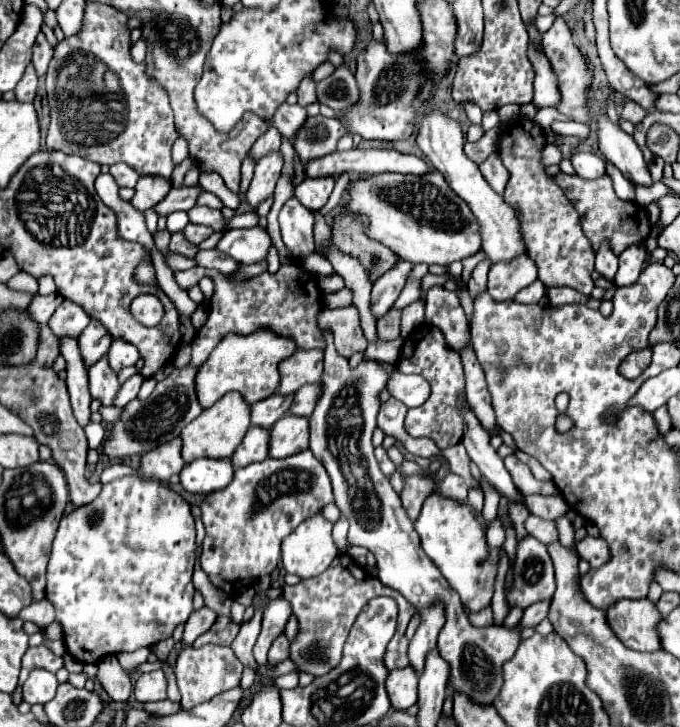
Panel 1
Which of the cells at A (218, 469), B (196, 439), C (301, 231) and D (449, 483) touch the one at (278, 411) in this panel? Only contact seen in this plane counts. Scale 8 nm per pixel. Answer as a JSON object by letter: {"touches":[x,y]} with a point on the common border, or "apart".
{"A":"apart","B":{"touches":[249,415]},"C":"apart","D":"apart"}

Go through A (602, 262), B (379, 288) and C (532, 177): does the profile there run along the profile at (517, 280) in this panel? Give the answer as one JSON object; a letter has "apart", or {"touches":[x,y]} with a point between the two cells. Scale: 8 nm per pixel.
{"A":"apart","B":"apart","C":{"touches":[534,262]}}

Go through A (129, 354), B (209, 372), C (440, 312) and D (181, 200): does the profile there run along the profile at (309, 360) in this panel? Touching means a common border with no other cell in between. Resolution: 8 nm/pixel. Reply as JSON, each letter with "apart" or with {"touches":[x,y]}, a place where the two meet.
{"A":"apart","B":{"touches":[278,369]},"C":"apart","D":"apart"}

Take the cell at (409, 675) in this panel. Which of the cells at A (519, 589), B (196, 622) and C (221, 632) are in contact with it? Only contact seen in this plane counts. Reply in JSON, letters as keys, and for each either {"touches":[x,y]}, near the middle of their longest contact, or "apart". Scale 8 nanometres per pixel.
{"A":"apart","B":"apart","C":"apart"}

